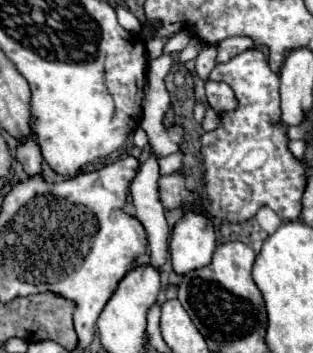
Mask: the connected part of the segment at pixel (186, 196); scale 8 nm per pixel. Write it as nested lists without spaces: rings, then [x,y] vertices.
[[[182,173],[160,177],[158,185],[160,185],[160,199],[166,209],[174,209],[174,207],[180,207],[182,203],[194,201],[194,195],[184,185]]]

